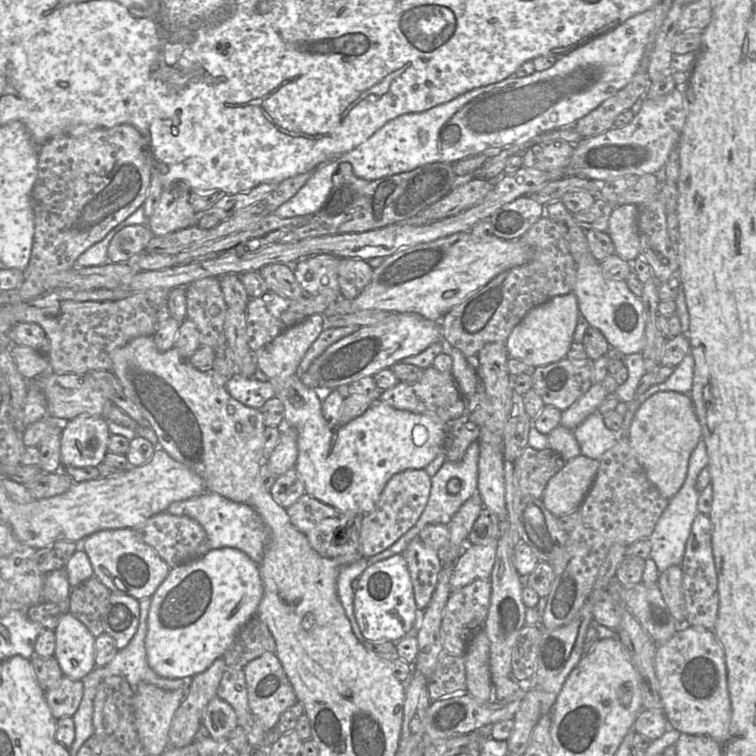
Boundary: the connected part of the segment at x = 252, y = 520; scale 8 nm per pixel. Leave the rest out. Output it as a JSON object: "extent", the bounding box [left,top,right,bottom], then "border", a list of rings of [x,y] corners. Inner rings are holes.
{"extent":[166,491,267,565],"border":[[[206,491],[196,497],[171,503],[166,512],[188,516],[197,521],[204,528],[211,549],[236,548],[247,554],[258,565],[263,561],[267,530],[261,516],[251,506]]]}

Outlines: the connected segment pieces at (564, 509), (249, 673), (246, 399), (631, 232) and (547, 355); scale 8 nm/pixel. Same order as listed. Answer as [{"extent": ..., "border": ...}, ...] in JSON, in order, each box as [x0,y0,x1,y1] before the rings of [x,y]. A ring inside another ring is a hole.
[{"extent":[541,455,599,518],"border":[[[584,455],[567,460],[548,482],[541,497],[558,518],[580,509],[581,501],[597,475],[599,460]]]},{"extent":[243,652,297,732],"border":[[[271,652],[250,661],[243,670],[251,713],[259,717],[262,727],[269,732],[277,725],[280,716],[297,702],[293,686],[279,659]]]},{"extent":[226,373,275,409],"border":[[[237,373],[226,383],[229,395],[242,404],[261,409],[265,402],[275,396],[275,389],[269,380],[246,378]]]},{"extent":[607,204,639,262],"border":[[[624,204],[615,206],[608,221],[607,234],[610,236],[615,253],[622,259],[633,262],[639,256],[638,235],[638,208],[635,204]]]},{"extent":[505,293,579,367],"border":[[[573,293],[559,295],[532,308],[513,328],[505,347],[509,358],[526,362],[532,367],[545,366],[567,356],[579,317],[577,298]]]}]

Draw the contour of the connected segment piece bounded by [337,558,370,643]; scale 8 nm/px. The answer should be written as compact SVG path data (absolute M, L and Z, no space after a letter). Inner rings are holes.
M362 558L361 560L348 565L343 566L340 569L340 573L337 579L337 594L339 600L345 610L346 616L348 617L353 633L362 642L368 641L362 634L357 620L354 614L354 594L357 589L357 580L363 574L368 567L368 558Z

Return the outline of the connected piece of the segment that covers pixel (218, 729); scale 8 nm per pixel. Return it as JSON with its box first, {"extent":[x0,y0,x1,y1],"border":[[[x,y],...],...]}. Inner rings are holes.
{"extent":[201,696,238,740],"border":[[[215,696],[204,710],[201,732],[215,740],[228,740],[237,725],[238,718],[232,706]]]}

